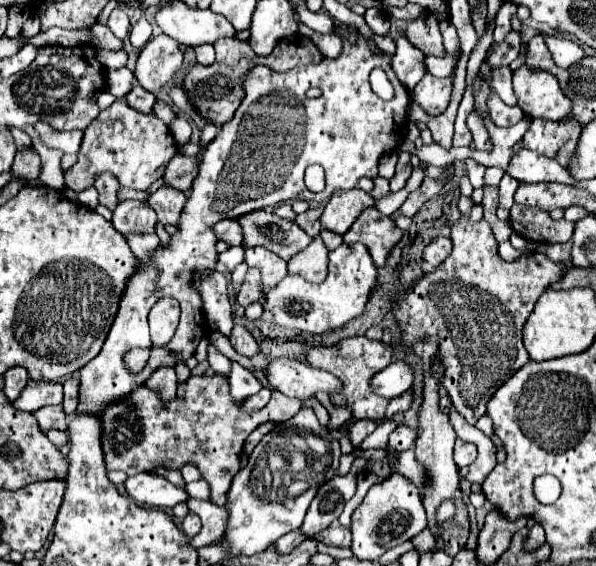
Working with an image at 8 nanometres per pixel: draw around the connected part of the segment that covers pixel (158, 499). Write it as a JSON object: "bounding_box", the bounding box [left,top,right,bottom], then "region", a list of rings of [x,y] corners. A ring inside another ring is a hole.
{"bounding_box":[126,471,186,507],"region":[[[144,471],[140,475],[126,479],[126,491],[138,505],[150,507],[174,507],[180,501],[186,501],[186,491],[174,487],[166,477]]]}

